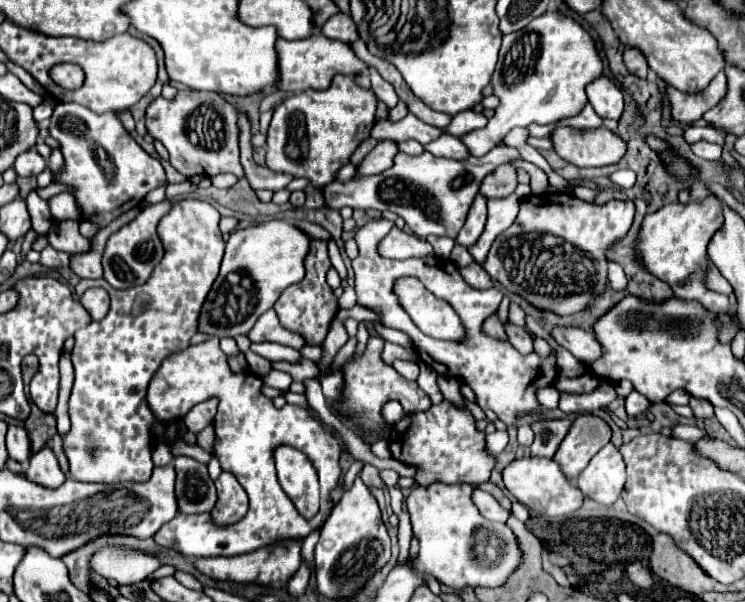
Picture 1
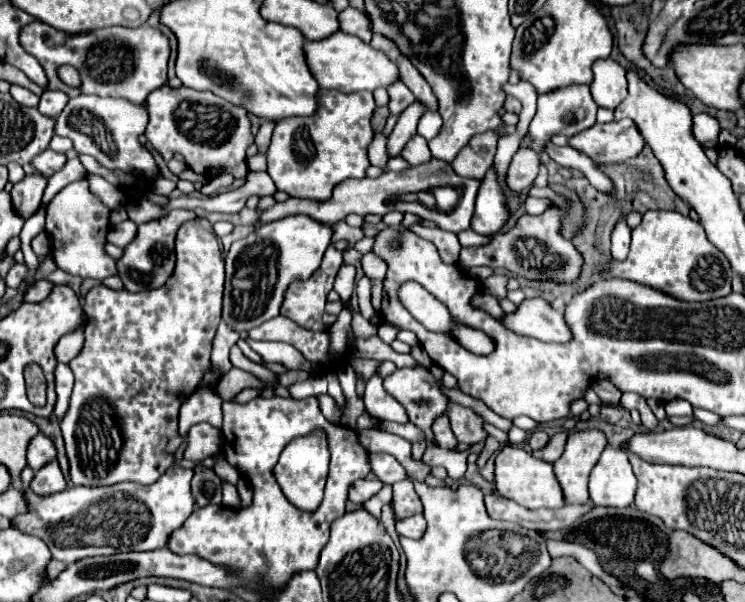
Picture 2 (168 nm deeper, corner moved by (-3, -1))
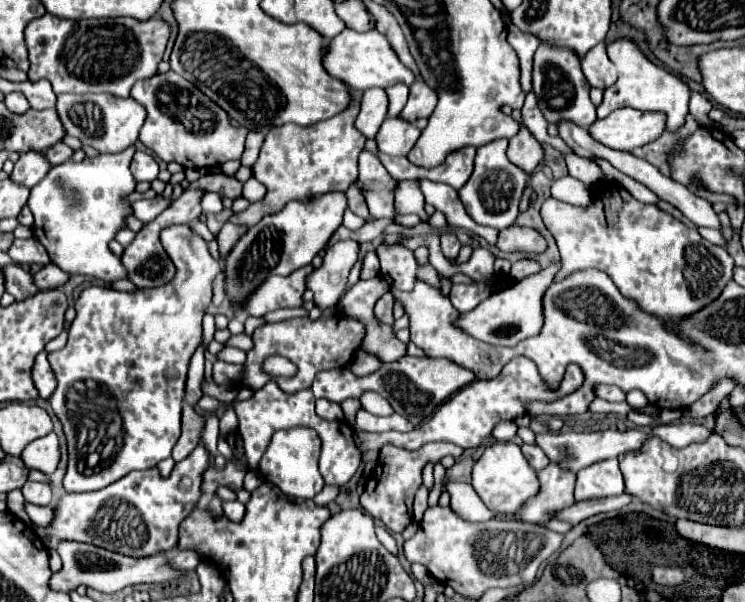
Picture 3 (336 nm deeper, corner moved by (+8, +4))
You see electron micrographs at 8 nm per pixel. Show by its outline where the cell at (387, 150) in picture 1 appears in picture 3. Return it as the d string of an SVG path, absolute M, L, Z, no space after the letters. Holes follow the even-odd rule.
M423 80L415 82L411 86L409 100L407 100L405 108L401 110L399 118L403 118L405 122L413 122L413 120L419 120L419 118L429 118L435 104L437 104L435 90L431 90Z

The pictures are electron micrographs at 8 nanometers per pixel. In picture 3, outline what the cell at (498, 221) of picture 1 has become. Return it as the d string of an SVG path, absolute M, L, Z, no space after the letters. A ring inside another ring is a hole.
M513 24L509 26L507 40L509 40L509 44L513 46L513 50L519 56L519 64L521 64L521 78L519 78L519 82L521 82L521 90L525 94L529 94L531 92L531 62L533 62L535 50L539 48L539 42L533 36L523 34L521 30L513 28Z

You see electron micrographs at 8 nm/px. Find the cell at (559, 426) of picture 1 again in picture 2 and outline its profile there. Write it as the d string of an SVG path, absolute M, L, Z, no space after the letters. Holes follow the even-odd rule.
M560 431L560 433L552 435L552 439L550 439L548 447L544 447L544 449L540 449L540 451L534 451L532 455L536 455L536 457L538 457L538 459L542 459L542 461L554 463L554 461L562 455L562 451L564 451L566 437L568 437L568 433L564 433L564 431Z

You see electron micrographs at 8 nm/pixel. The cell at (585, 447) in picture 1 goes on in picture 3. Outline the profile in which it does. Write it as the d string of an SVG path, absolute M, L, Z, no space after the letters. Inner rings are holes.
M551 462L541 470L539 474L541 490L531 502L527 502L519 512L519 520L531 522L531 524L545 524L549 522L549 516L565 506L571 506L575 502L573 488L575 488L575 474L571 470L565 470Z

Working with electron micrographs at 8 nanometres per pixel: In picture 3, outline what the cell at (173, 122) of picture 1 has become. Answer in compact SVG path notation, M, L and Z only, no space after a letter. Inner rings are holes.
M173 70L135 82L131 98L147 110L147 120L141 128L139 140L161 160L179 162L183 168L211 168L227 160L241 158L249 130L233 126L231 118L219 104Z

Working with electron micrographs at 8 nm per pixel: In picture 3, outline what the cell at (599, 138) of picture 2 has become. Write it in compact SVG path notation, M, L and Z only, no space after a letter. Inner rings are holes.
M621 108L611 112L605 120L595 120L589 126L593 138L613 150L631 152L647 142L659 138L665 130L663 114L647 114L633 108Z

